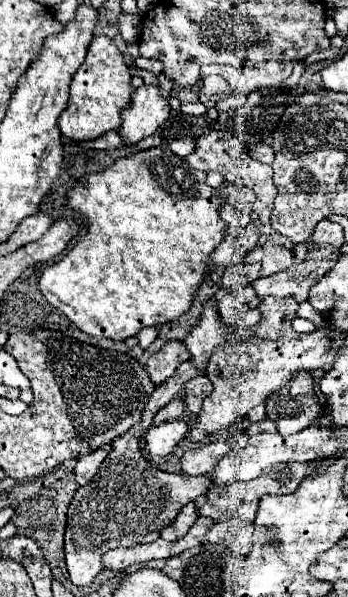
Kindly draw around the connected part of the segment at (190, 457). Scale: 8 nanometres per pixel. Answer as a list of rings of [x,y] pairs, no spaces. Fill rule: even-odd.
[[[222,441],[206,443],[198,449],[192,449],[182,455],[182,471],[188,475],[204,475],[214,469],[214,465],[228,453],[228,445]]]

